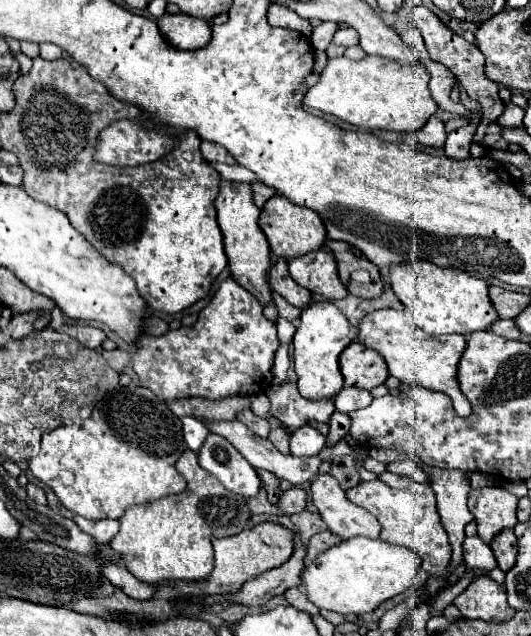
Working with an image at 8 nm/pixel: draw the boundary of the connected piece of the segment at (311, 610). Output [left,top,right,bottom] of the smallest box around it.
[283,588,319,616]

